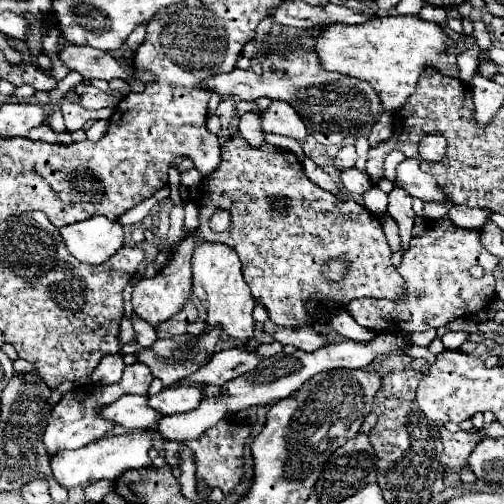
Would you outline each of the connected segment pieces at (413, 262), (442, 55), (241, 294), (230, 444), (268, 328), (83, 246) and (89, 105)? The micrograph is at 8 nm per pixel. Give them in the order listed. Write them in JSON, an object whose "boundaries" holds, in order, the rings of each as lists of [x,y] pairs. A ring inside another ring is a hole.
{"boundaries":[[[[445,217],[427,227],[423,235],[413,237],[409,251],[403,253],[403,261],[397,271],[407,281],[409,297],[405,301],[355,299],[347,305],[347,311],[359,325],[371,331],[395,329],[401,333],[411,333],[431,327],[437,329],[457,317],[471,317],[477,311],[489,307],[489,303],[495,299],[493,267],[497,265],[497,261],[499,259],[479,243],[479,231],[459,229]],[[471,265],[483,267],[483,277],[471,277]]],[[[387,15],[373,17],[361,25],[331,25],[319,35],[319,39],[311,39],[309,33],[301,35],[303,47],[315,47],[327,71],[339,71],[369,81],[375,91],[379,91],[381,103],[389,113],[401,109],[409,101],[425,69],[458,77],[457,57],[475,45],[473,35],[461,33],[457,39],[453,39],[443,25],[425,21],[419,15]]],[[[197,243],[191,265],[193,265],[193,293],[199,297],[199,301],[207,311],[205,331],[213,331],[219,327],[229,335],[229,339],[241,343],[253,339],[255,301],[251,297],[247,283],[243,281],[241,261],[237,257],[237,251],[233,247],[227,247],[225,243]]],[[[223,419],[223,423],[217,423],[211,427],[211,431],[205,431],[203,439],[187,441],[197,459],[197,479],[203,479],[209,487],[219,487],[223,493],[231,493],[243,475],[243,447],[247,437],[251,437],[249,425],[237,423],[233,419]]],[[[265,321],[263,323],[263,329],[267,335],[271,335],[275,341],[283,343],[283,345],[293,345],[297,349],[303,349],[303,351],[317,351],[319,347],[327,345],[327,339],[317,335],[313,331],[313,327],[275,327],[275,323],[271,321]]],[[[91,217],[59,229],[67,251],[83,263],[105,263],[123,247],[123,227],[107,217]]],[[[91,83],[87,85],[85,93],[79,95],[79,105],[85,109],[103,109],[103,107],[115,107],[119,99],[95,89]]]]}

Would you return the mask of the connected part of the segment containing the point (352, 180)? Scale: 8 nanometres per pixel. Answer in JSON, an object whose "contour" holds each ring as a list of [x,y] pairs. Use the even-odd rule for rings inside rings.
{"contour":[[[355,167],[343,171],[341,173],[341,181],[343,181],[345,189],[349,189],[355,195],[363,195],[365,191],[369,191],[373,187],[371,177],[367,173],[363,173],[363,171],[357,171]]]}

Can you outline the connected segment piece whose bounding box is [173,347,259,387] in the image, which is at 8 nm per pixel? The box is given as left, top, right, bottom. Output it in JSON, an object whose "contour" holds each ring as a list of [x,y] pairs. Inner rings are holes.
{"contour":[[[245,347],[227,349],[221,353],[215,353],[195,373],[173,383],[173,387],[177,387],[177,385],[223,385],[223,383],[231,381],[233,377],[255,369],[257,363],[259,363],[257,355],[249,353]]]}

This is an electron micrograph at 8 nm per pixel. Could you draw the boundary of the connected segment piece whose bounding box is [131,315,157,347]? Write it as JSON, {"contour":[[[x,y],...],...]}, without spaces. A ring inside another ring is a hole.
{"contour":[[[131,315],[131,323],[133,323],[133,327],[135,327],[135,333],[137,333],[137,343],[139,343],[139,345],[149,347],[149,345],[157,339],[155,329],[153,329],[149,323],[145,323],[139,315]]]}

